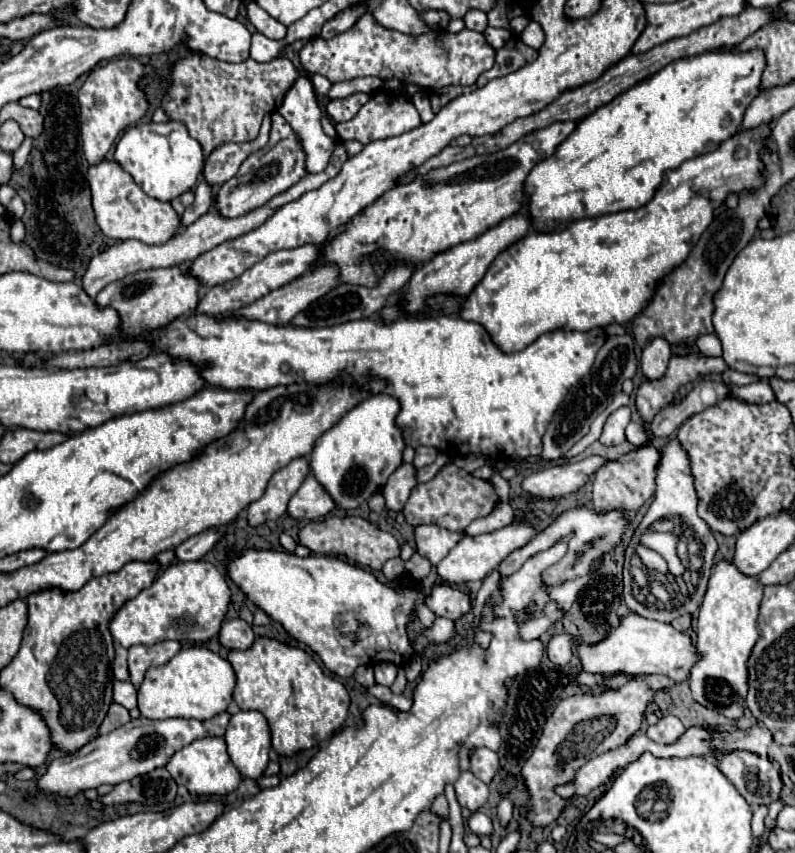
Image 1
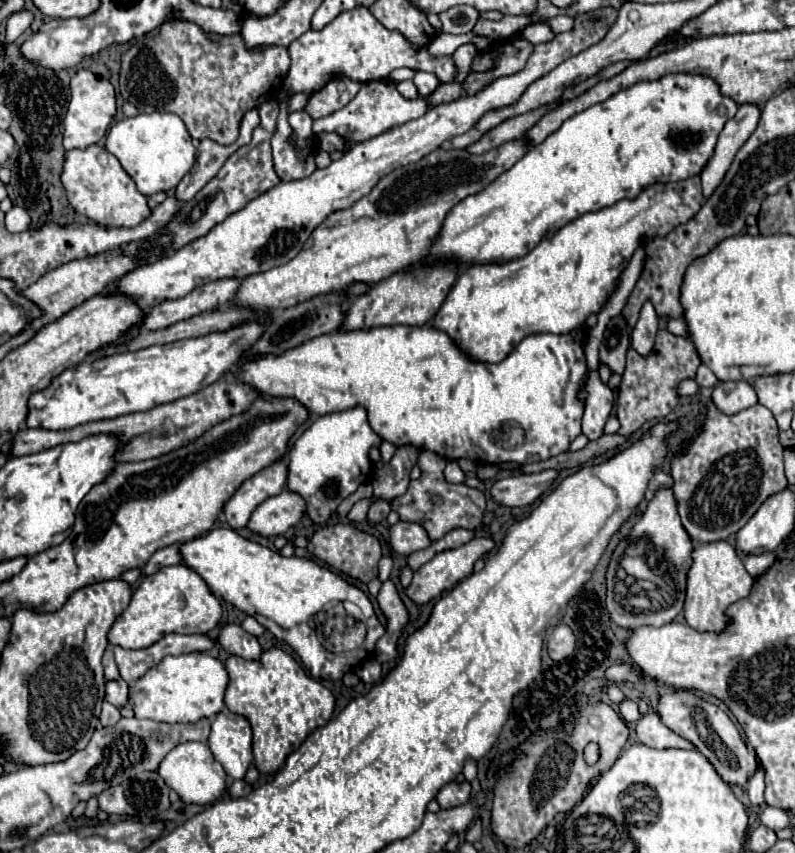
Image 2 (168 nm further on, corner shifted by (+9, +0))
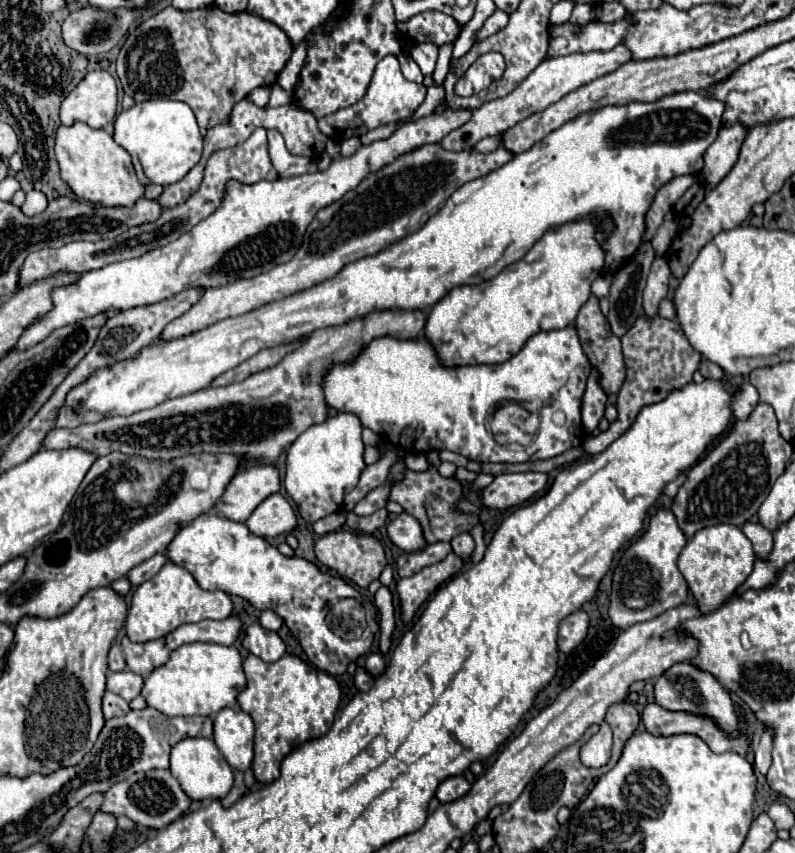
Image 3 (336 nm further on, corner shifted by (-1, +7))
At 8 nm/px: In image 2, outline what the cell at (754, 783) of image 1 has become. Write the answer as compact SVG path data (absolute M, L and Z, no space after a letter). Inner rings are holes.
M676 689L672 693L666 691L660 695L658 715L668 729L672 729L680 737L688 739L690 743L694 743L698 747L698 751L708 757L708 761L716 767L716 771L722 775L722 779L726 783L744 785L748 781L748 777L754 773L754 769L758 765L756 757L748 753L738 727L730 721L730 717L718 705L694 695L692 691Z

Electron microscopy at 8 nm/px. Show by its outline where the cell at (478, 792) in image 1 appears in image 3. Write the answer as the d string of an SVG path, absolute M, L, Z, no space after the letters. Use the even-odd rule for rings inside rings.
M452 776L440 784L436 798L440 802L454 802L454 800L462 798L468 790L470 790L470 782L464 776Z

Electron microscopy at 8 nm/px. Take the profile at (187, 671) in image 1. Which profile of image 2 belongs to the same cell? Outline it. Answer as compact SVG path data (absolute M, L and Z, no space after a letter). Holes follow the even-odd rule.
M186 653L186 655L168 655L144 677L140 677L130 689L130 705L138 719L152 719L164 723L194 723L198 719L210 719L224 709L224 691L228 687L228 673L222 661L210 657L208 653Z

